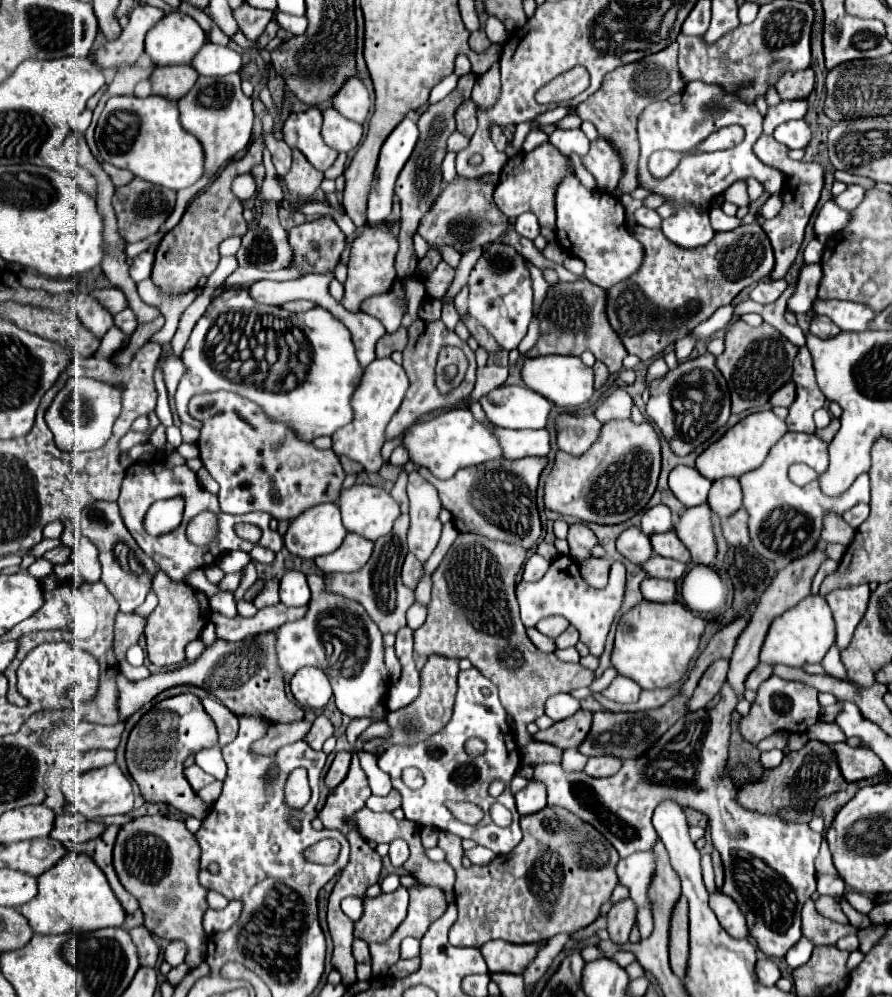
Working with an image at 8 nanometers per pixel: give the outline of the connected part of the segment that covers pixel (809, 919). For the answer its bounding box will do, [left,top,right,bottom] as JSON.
[802,900,858,944]

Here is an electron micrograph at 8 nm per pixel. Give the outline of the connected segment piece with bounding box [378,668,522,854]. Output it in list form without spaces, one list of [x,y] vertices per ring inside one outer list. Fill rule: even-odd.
[[[476,668],[462,670],[458,674],[458,694],[455,697],[452,720],[448,722],[448,726],[442,732],[434,734],[430,740],[420,742],[412,748],[406,748],[406,746],[388,748],[378,758],[378,766],[392,778],[392,786],[402,794],[402,810],[408,820],[422,824],[422,826],[444,828],[452,834],[458,834],[460,838],[470,838],[476,844],[490,848],[494,854],[510,854],[520,844],[520,840],[522,840],[522,830],[518,824],[520,816],[518,816],[518,810],[514,804],[514,796],[508,790],[510,780],[520,766],[520,752],[518,752],[518,744],[514,740],[514,732],[506,720],[506,712],[498,700],[498,688],[488,678],[484,678]],[[482,688],[490,688],[490,696],[484,696]],[[474,736],[478,736],[480,740],[484,740],[488,744],[488,752],[482,756],[476,756],[476,758],[472,758],[464,752],[464,742]],[[406,766],[416,766],[422,770],[426,784],[420,790],[410,790],[404,786],[400,776]],[[494,780],[500,780],[506,786],[504,792],[498,796],[498,802],[504,804],[514,814],[514,822],[508,828],[496,826],[488,814],[488,810],[494,802],[494,798],[488,794],[488,786]],[[448,800],[474,802],[476,806],[480,806],[484,810],[486,816],[476,826],[462,824],[460,820],[450,818],[450,810],[446,808]]]

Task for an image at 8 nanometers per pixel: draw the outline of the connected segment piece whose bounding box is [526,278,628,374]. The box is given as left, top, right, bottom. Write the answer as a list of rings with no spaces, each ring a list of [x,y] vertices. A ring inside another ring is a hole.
[[[586,278],[576,282],[558,282],[548,288],[546,298],[542,300],[538,312],[540,338],[526,356],[548,356],[548,354],[570,354],[580,356],[584,350],[590,350],[598,360],[602,360],[610,374],[622,370],[622,360],[626,358],[626,348],[618,340],[614,328],[606,320],[606,290],[590,284]]]

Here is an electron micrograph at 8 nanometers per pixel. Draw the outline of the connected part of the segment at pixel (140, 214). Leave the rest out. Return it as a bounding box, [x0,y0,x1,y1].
[112,178,176,242]

